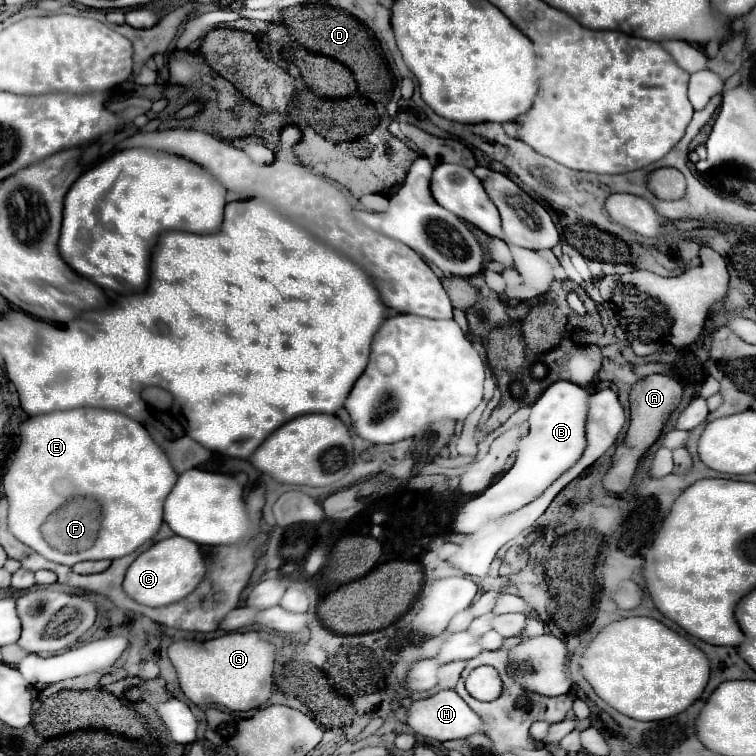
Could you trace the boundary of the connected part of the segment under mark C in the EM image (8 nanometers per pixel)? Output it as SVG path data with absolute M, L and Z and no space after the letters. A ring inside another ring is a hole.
M172 536L166 540L160 540L152 544L146 552L142 552L128 568L126 578L124 578L124 592L144 604L144 606L166 606L172 602L178 602L186 598L202 580L204 576L204 556L198 548L198 544L182 538L182 536Z

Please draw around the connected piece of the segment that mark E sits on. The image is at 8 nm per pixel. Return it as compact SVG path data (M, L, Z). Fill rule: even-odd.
M74 408L32 416L20 424L20 446L4 476L4 492L10 508L26 508L30 500L42 500L42 496L54 496L54 500L66 500L66 496L90 496L98 500L104 516L100 524L102 540L94 544L94 556L114 560L134 552L158 532L162 524L162 504L176 478L166 454L142 424L114 410Z

